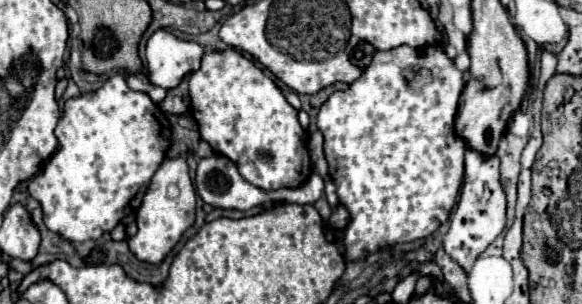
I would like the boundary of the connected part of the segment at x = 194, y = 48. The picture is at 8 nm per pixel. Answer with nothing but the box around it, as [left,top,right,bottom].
[146,31,202,87]

